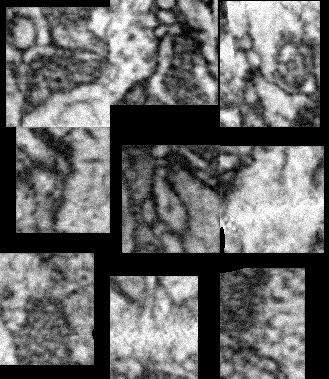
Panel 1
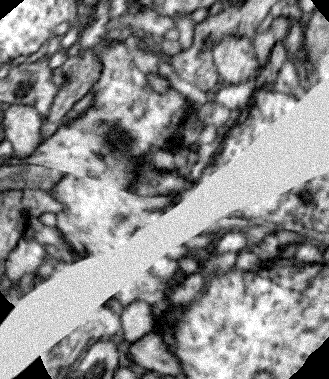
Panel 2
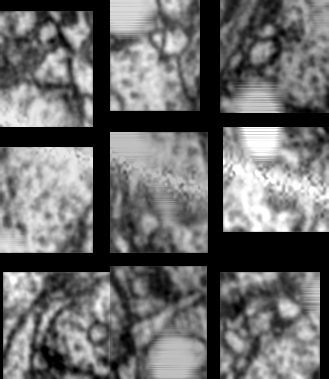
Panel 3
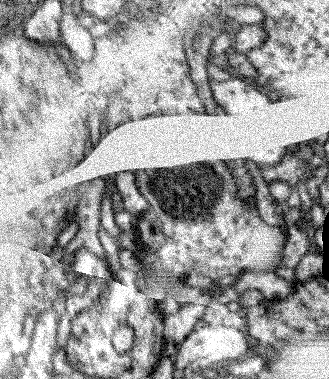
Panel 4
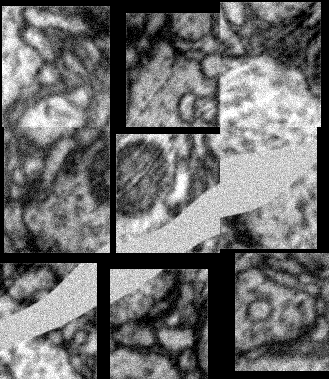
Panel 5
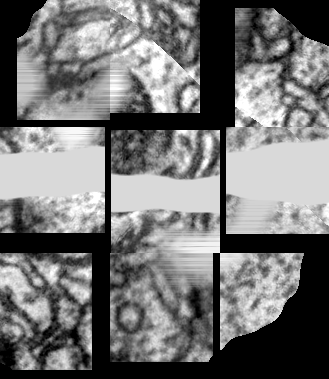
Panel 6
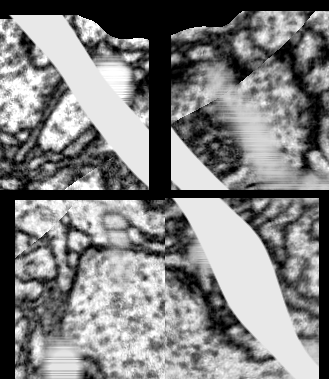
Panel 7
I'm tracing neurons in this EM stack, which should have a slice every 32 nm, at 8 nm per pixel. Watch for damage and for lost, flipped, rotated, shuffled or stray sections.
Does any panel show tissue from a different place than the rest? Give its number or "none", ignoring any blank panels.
1

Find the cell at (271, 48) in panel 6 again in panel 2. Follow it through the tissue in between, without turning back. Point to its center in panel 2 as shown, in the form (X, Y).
(23, 256)

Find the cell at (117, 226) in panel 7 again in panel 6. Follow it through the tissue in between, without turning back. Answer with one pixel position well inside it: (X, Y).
(188, 94)

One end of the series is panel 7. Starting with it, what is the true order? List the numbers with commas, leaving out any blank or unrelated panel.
7, 6, 5, 4, 3, 2

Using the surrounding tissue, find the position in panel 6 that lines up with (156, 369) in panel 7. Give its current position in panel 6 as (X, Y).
(291, 266)

